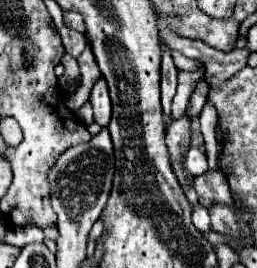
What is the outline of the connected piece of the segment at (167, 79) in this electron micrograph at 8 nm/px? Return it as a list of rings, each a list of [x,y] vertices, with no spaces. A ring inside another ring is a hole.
[[[162,55],[162,109],[164,109],[164,117],[172,119],[172,99],[176,95],[176,75],[178,69],[172,61],[170,55]]]

